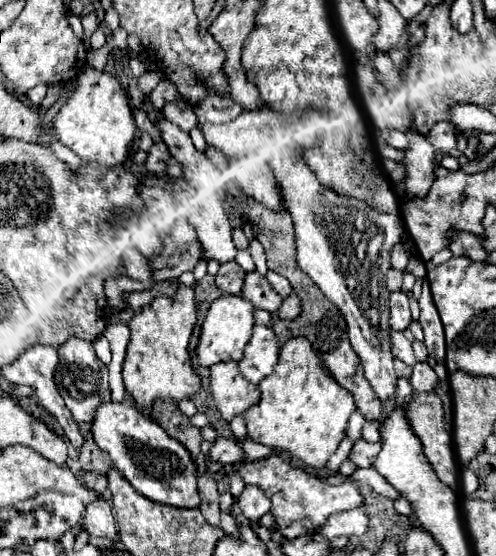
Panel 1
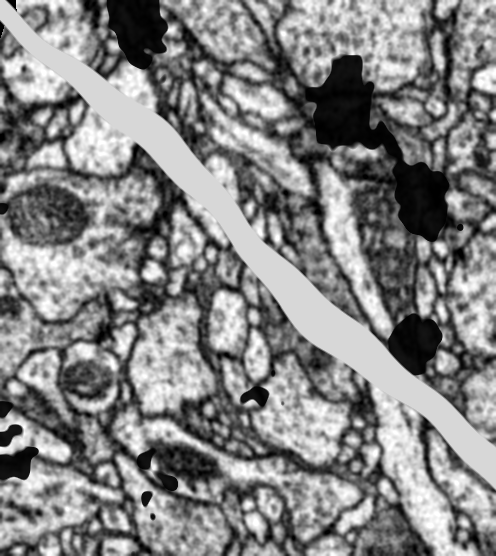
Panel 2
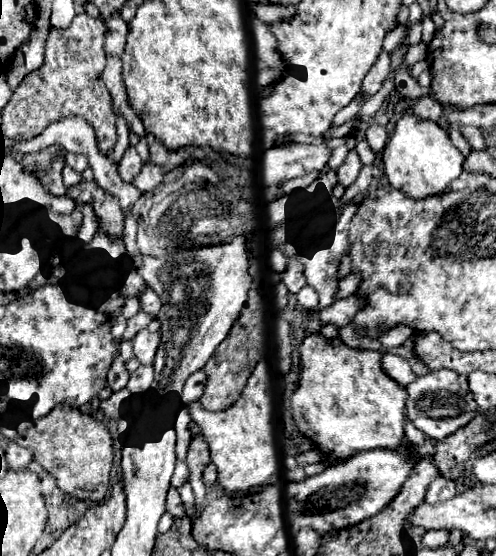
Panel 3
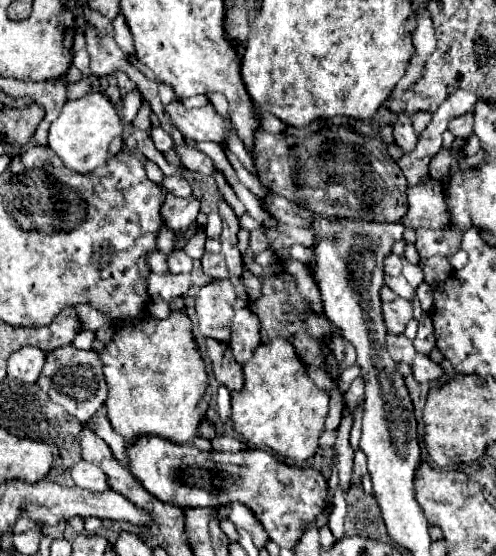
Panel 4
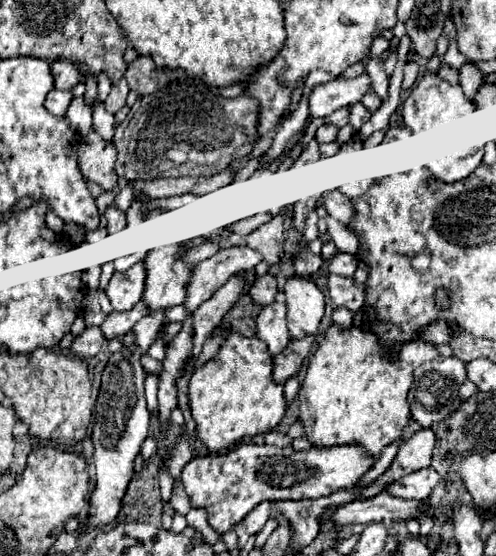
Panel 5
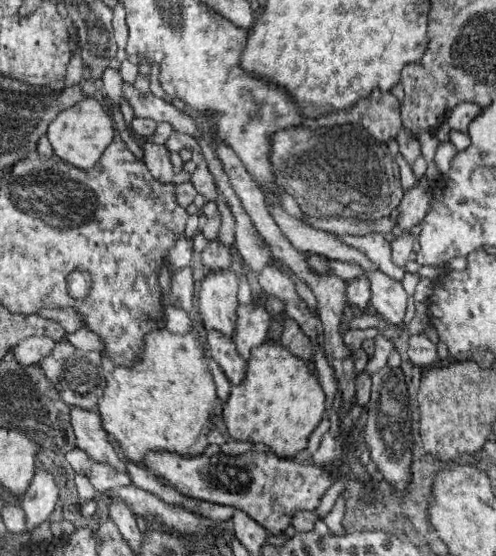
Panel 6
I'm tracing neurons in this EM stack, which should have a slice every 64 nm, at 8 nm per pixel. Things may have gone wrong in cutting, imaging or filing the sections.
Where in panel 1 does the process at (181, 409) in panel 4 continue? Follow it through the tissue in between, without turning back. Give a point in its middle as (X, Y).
(156, 364)

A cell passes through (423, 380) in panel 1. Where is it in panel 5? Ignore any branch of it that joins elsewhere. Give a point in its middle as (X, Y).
(86, 345)

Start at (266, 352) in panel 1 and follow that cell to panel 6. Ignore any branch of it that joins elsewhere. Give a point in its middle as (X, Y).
(254, 322)

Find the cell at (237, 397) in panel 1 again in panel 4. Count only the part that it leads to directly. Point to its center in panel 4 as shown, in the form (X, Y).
(230, 374)

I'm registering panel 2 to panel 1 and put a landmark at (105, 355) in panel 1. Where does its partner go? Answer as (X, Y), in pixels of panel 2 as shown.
(110, 352)

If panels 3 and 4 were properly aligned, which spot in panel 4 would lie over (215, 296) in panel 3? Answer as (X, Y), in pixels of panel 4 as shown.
(329, 267)

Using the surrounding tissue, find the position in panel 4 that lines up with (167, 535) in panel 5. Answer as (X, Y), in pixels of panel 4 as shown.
(337, 542)

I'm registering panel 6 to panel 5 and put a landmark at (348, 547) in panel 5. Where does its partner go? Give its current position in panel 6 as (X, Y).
(149, 542)

